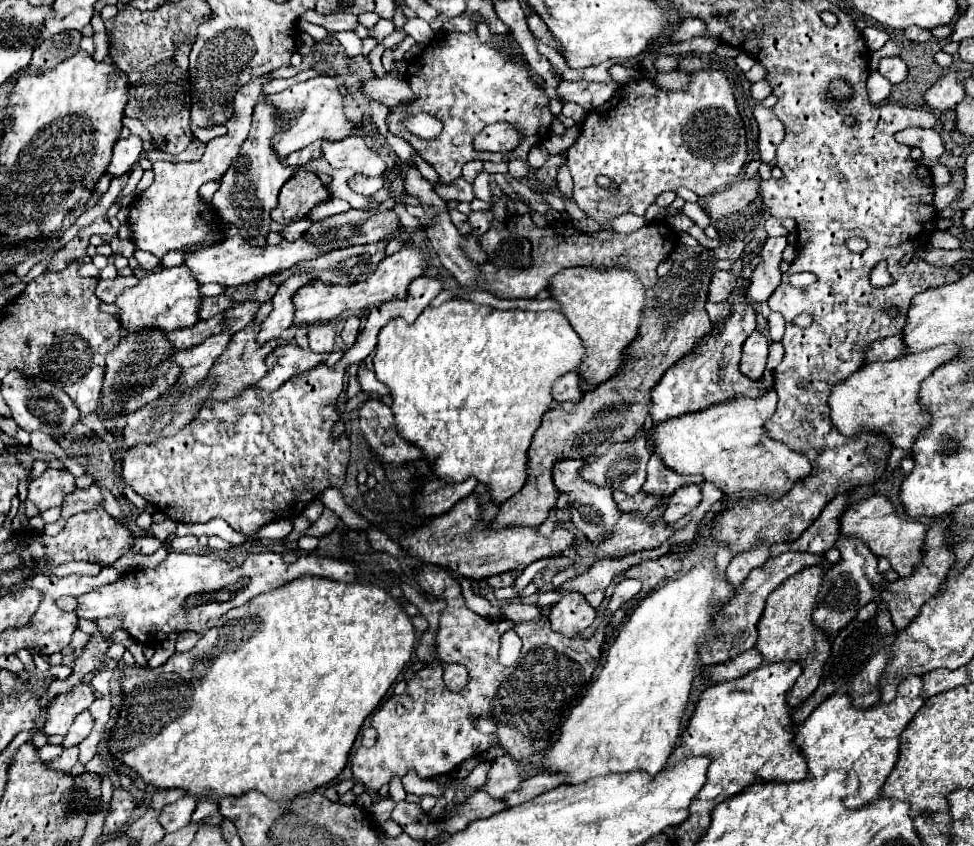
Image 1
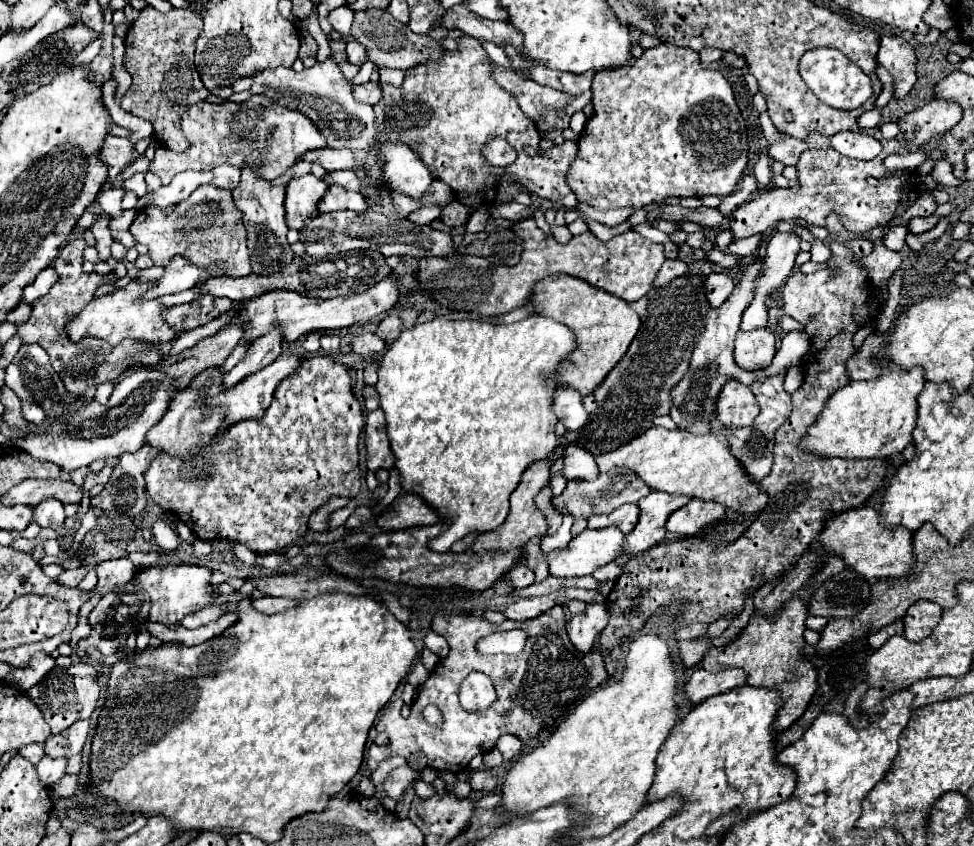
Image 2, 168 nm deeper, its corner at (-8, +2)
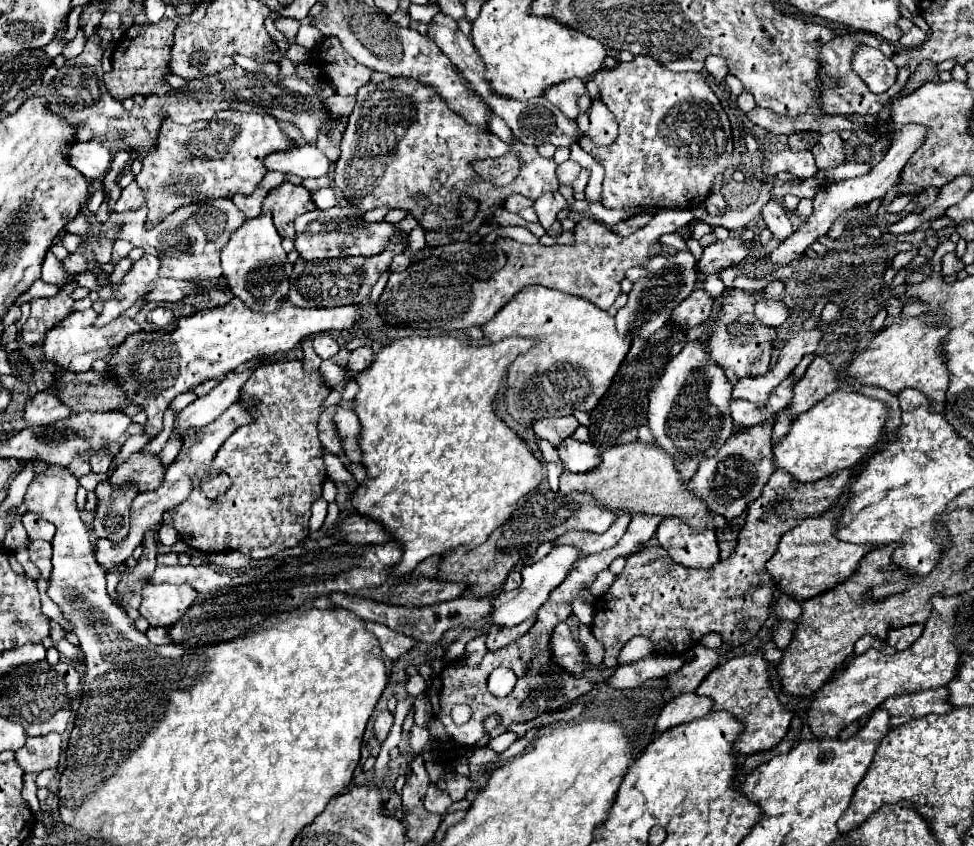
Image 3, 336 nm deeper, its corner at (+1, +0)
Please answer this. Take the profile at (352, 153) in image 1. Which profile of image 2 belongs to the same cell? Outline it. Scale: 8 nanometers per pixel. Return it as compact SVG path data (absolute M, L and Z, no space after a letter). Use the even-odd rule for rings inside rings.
M322 147L322 149L314 149L314 151L306 151L300 161L310 161L310 163L318 163L322 165L326 171L340 171L340 169L352 169L356 171L360 165L356 163L354 153L350 153L348 149L330 149L330 147Z

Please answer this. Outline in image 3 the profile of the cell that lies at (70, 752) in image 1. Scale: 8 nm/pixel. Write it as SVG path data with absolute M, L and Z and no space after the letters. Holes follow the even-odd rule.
M25 775L23 777L23 799L27 801L27 805L31 807L31 811L39 811L39 799L37 799L37 775Z

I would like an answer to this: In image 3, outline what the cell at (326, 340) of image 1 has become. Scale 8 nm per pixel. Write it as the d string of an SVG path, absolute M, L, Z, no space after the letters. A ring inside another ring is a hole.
M325 333L315 334L315 337L313 337L313 347L315 347L315 351L317 351L317 355L321 359L331 359L339 351L335 339L325 335Z

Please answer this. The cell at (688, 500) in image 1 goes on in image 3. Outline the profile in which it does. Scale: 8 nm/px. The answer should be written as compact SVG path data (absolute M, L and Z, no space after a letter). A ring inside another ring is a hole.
M663 519L655 533L659 545L669 551L671 559L687 567L711 567L719 561L719 547L715 531L693 531L685 527L683 519Z

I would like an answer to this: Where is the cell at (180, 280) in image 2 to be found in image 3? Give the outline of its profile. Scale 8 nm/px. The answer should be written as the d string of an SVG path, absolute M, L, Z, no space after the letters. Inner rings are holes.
M143 255L133 269L127 273L123 283L119 285L119 291L115 297L107 299L103 305L103 311L99 313L97 327L117 319L123 311L127 311L135 301L139 301L147 291L149 285L159 277L159 261L153 255Z

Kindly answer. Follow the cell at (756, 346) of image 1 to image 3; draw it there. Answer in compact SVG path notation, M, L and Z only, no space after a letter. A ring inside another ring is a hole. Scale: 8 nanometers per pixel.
M739 289L727 291L711 333L709 353L725 369L725 375L731 383L735 383L741 377L763 375L769 369L771 347L777 331L773 327L763 327L753 319L753 305L755 305L753 295L747 295L745 291L739 291Z

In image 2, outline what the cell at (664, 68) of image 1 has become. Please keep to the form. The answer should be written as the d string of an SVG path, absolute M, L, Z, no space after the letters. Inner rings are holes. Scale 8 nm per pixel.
M706 48L699 52L700 57L700 64L702 67L706 68L711 63L718 61L722 58L722 55L724 55L723 51L720 51L719 49L714 48Z

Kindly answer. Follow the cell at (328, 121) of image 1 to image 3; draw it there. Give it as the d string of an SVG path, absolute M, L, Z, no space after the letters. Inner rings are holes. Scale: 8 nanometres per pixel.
M227 109L219 111L209 121L195 121L191 125L165 121L159 129L157 149L143 159L143 169L135 177L147 199L147 227L155 227L185 203L195 203L207 197L253 193L267 173L263 165L265 157L295 147L297 143L281 131L277 119L271 115Z

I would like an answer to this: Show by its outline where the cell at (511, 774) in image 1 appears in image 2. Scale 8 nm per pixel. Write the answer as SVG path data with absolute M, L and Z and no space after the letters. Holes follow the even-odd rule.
M478 769L478 771L472 771L470 775L470 787L474 791L494 791L496 779L490 773L490 769Z

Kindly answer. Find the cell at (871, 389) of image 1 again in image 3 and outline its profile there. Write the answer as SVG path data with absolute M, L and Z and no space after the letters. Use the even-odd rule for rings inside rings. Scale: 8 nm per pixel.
M835 391L793 421L783 443L773 447L773 461L801 483L817 481L839 469L853 469L881 443L889 419L891 409L887 403L857 391Z

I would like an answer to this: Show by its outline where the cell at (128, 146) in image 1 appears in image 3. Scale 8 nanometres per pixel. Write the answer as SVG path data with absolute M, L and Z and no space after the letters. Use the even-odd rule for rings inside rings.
M75 143L69 151L69 163L87 179L101 179L113 161L103 143Z

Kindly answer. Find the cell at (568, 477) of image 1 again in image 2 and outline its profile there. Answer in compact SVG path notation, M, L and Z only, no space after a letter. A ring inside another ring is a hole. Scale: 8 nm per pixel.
M572 443L564 449L564 475L566 479L594 480L599 475L598 466L592 453Z

